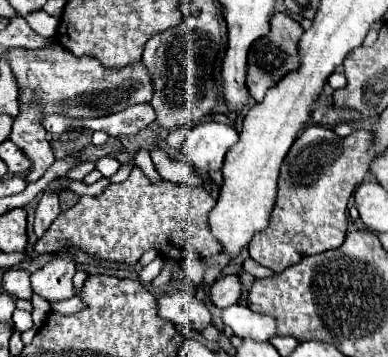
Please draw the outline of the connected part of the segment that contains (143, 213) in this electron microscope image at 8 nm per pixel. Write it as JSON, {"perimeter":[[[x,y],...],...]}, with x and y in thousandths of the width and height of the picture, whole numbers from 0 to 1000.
{"perimeter":[[[356,465],[314,515],[278,515],[258,549],[216,549],[186,583],[160,588],[119,661],[93,678],[93,706],[129,711],[160,683],[253,711],[268,728],[345,739],[381,695],[407,695],[423,723],[536,723],[572,706],[572,683],[546,661],[536,599],[557,560],[526,527],[469,515],[392,515]]]}

